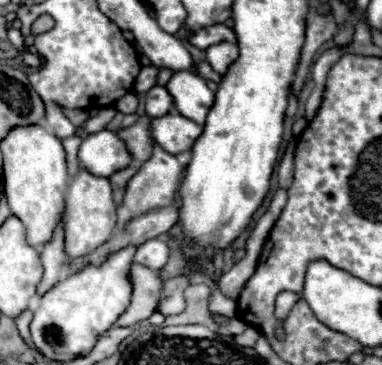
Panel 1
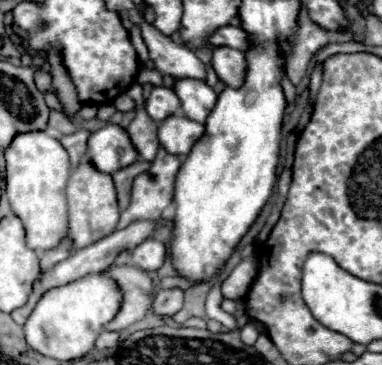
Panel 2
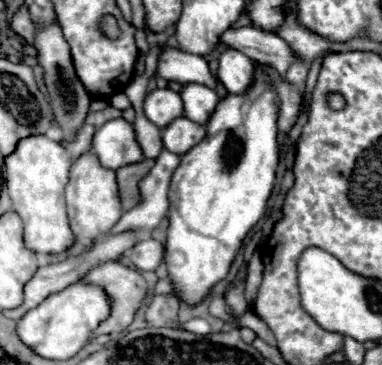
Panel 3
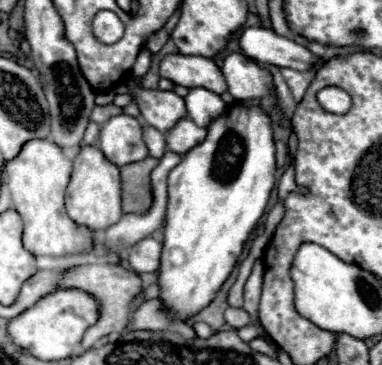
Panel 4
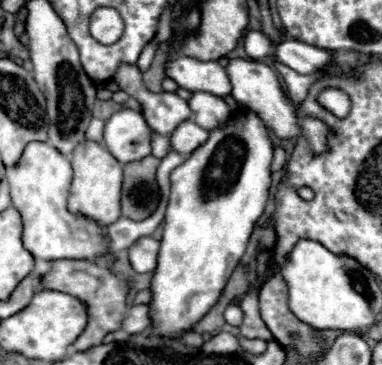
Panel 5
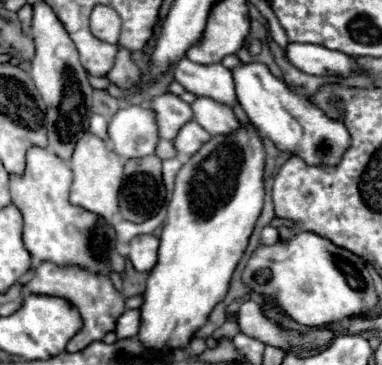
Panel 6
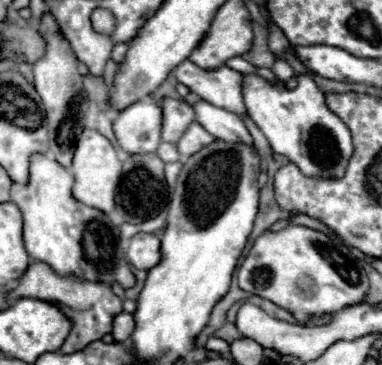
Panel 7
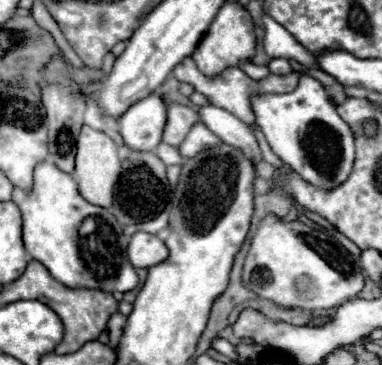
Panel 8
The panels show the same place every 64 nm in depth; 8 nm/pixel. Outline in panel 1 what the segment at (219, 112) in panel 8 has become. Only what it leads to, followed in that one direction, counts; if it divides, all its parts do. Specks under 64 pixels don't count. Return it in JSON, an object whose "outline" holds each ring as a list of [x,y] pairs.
{"outline":[[[174,72],[166,90],[176,100],[176,110],[194,120],[196,124],[204,124],[212,104],[214,104],[214,92],[206,86],[204,78],[192,74],[192,72]]]}

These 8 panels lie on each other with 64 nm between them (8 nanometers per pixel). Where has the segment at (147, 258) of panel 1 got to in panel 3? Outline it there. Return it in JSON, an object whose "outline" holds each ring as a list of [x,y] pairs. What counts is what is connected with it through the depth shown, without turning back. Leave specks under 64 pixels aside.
{"outline":[[[154,238],[138,240],[130,248],[130,262],[136,266],[136,270],[156,270],[164,256],[164,246]]]}

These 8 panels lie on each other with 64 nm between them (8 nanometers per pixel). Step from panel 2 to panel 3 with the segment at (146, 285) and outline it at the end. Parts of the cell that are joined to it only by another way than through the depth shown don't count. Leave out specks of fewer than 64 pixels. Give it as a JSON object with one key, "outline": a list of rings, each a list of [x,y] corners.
{"outline":[[[104,262],[104,264],[98,264],[94,266],[92,270],[88,270],[82,278],[80,278],[82,284],[96,284],[100,286],[108,298],[110,298],[110,316],[100,322],[100,326],[92,332],[92,338],[100,336],[100,334],[112,334],[112,332],[124,332],[128,328],[128,324],[134,320],[134,314],[138,312],[140,304],[142,304],[142,298],[148,294],[148,286],[146,286],[146,280],[142,278],[140,272],[136,272],[134,268],[128,268],[120,262]]]}

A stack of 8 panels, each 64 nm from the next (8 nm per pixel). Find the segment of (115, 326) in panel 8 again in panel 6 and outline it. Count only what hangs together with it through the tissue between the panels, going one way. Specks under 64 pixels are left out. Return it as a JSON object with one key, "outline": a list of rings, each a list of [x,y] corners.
{"outline":[[[126,310],[116,322],[116,336],[118,338],[132,338],[140,330],[140,310]]]}

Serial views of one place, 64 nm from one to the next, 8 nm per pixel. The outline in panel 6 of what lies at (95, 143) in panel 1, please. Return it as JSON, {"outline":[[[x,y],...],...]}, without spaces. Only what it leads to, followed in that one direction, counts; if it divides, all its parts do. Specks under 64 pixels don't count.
{"outline":[[[130,104],[114,114],[108,124],[112,148],[124,158],[154,154],[158,144],[158,124],[152,108]]]}

